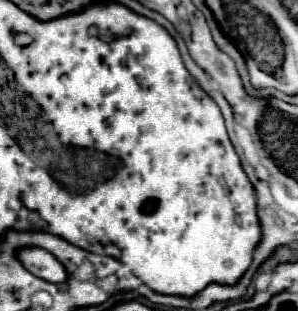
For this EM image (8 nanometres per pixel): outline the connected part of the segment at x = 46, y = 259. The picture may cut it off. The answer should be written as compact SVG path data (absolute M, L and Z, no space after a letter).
M40 248L24 250L24 254L20 254L20 258L24 258L24 266L32 274L36 274L36 276L48 280L48 282L60 284L60 282L68 280L66 268L50 252L46 252L46 250L40 250Z

